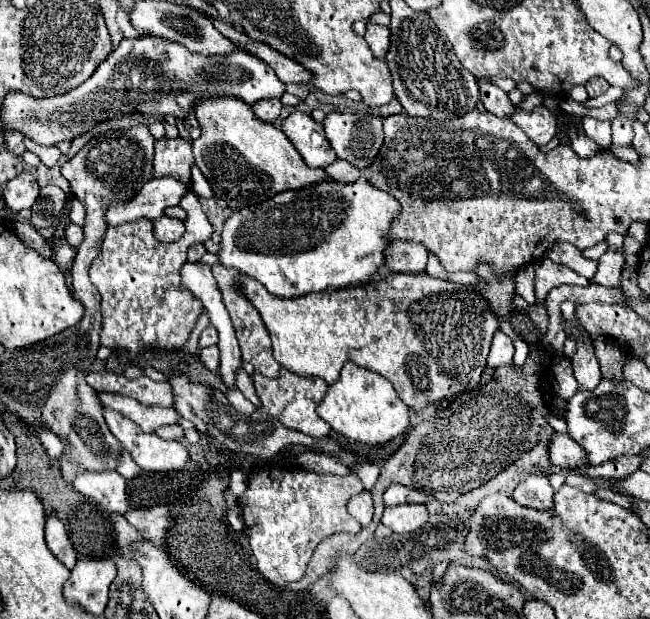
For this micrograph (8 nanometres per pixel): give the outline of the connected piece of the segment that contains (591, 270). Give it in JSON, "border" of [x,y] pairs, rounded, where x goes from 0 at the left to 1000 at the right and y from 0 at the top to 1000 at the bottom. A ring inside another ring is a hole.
{"border":[[[883,404],[883,426],[880,426],[880,433],[883,433],[889,443],[902,446],[905,452],[911,452],[911,446],[914,446],[917,436],[920,436],[920,423],[917,423],[917,420],[905,420],[905,417],[895,414],[892,404]]]}

